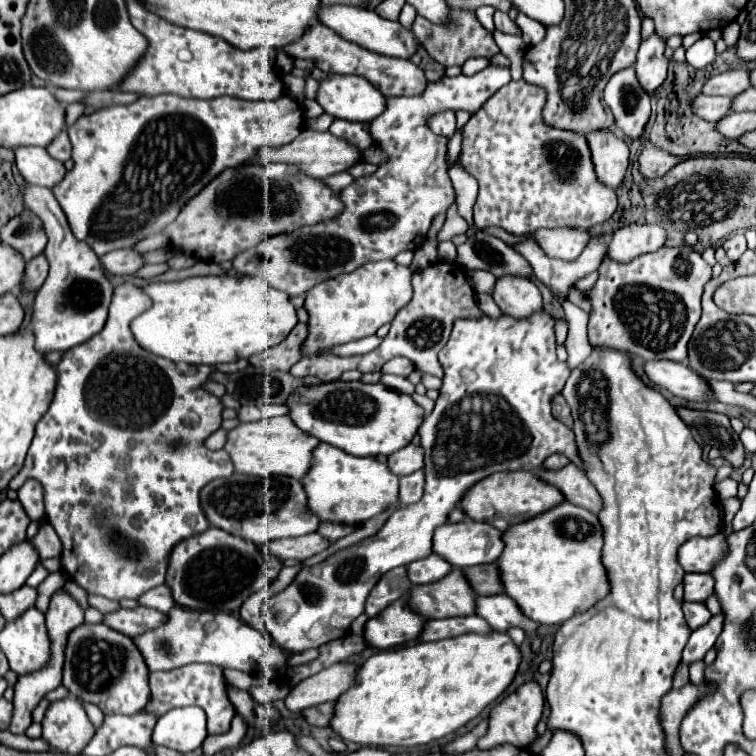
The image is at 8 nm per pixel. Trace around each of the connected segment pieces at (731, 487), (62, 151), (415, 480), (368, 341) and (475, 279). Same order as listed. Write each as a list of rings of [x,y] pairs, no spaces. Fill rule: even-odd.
[[[725,478],[725,480],[721,480],[721,482],[715,484],[715,492],[717,492],[717,496],[721,500],[727,500],[727,498],[731,498],[731,496],[737,494],[737,482],[733,478]]]
[[[59,134],[47,148],[47,152],[55,158],[55,160],[61,160],[61,162],[67,162],[71,158],[71,142],[67,138],[67,134]]]
[[[423,470],[401,476],[399,478],[399,500],[403,506],[407,504],[415,504],[421,496],[423,496],[423,486],[425,486],[425,474]]]
[[[367,336],[367,338],[361,338],[361,340],[355,340],[355,342],[347,342],[347,344],[341,344],[337,348],[333,348],[333,354],[337,356],[353,356],[353,354],[367,354],[371,350],[375,350],[377,346],[381,344],[381,338],[379,336]]]
[[[469,270],[469,280],[471,280],[471,286],[475,292],[487,292],[491,294],[493,290],[493,284],[495,284],[495,276],[491,276],[491,272],[487,270]]]

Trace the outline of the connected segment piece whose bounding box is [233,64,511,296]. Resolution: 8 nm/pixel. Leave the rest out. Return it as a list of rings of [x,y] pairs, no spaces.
[[[489,64],[473,76],[445,76],[439,82],[429,82],[423,96],[387,100],[385,112],[371,122],[371,136],[391,158],[373,176],[357,178],[339,192],[339,198],[345,202],[343,216],[295,230],[293,234],[267,236],[257,248],[239,254],[233,260],[233,268],[239,274],[263,276],[271,286],[289,292],[289,296],[299,296],[327,278],[353,272],[367,262],[391,260],[403,250],[419,248],[427,238],[433,216],[447,212],[455,200],[455,190],[447,176],[449,139],[427,128],[427,116],[443,110],[477,112],[509,82],[507,66]]]

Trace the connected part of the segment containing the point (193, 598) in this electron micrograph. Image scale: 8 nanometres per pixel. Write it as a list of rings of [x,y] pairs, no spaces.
[[[211,526],[207,532],[191,536],[173,548],[165,584],[171,588],[179,606],[191,610],[235,612],[253,592],[275,580],[283,566],[283,560],[267,558],[263,552],[259,552],[259,548],[261,546],[255,542]]]

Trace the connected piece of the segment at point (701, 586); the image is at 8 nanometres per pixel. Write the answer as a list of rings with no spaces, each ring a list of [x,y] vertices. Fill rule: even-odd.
[[[685,574],[683,582],[687,602],[707,602],[715,588],[715,580],[711,574]]]

